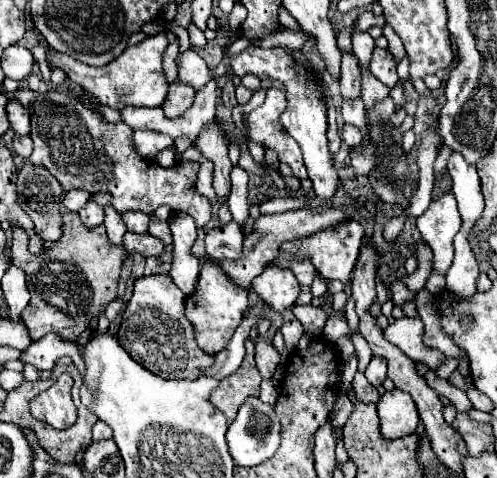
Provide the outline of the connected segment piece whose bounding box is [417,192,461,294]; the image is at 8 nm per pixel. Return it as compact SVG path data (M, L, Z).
M451 192L431 200L429 208L417 218L417 228L433 250L433 272L425 288L439 294L445 288L445 272L453 262L453 236L461 230L461 216Z

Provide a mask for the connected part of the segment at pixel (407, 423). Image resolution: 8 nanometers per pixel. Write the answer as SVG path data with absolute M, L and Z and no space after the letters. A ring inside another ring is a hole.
M391 390L381 394L377 402L381 418L381 434L385 438L405 438L419 426L419 412L413 398L403 390Z

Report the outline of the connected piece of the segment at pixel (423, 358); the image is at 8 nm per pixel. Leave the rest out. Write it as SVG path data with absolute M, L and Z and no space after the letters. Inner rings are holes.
M407 318L391 322L383 336L387 342L397 346L405 356L409 356L415 362L425 362L431 370L437 370L445 356L441 352L435 352L433 348L427 348L423 344L423 322L419 318Z

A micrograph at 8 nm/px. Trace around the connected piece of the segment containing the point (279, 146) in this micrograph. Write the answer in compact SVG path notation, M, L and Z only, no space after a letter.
M267 88L265 102L249 114L249 136L261 146L269 146L279 154L281 162L287 162L297 178L307 178L299 144L283 132L279 124L279 112L287 106L287 98L277 88Z

